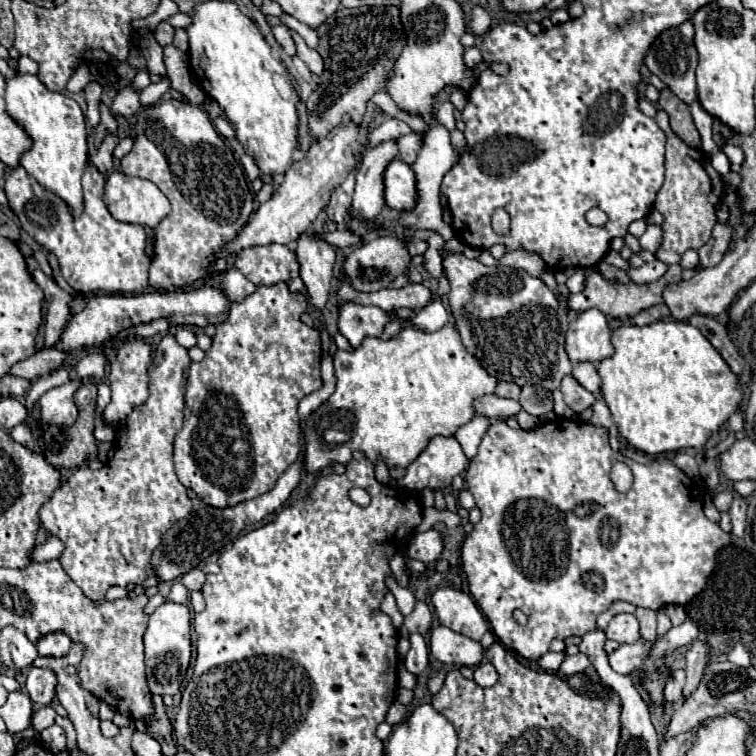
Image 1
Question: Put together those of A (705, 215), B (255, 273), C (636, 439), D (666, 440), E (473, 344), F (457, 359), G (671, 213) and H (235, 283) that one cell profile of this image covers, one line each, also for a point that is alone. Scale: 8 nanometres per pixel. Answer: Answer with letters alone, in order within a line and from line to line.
A G
B
C D
E
F
H

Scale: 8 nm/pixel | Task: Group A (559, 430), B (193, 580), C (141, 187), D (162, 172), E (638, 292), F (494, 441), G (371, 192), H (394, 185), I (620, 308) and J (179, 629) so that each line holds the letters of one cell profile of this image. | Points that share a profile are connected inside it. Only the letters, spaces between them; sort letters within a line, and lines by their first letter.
A F
B
C
D
E I
G
H
J

